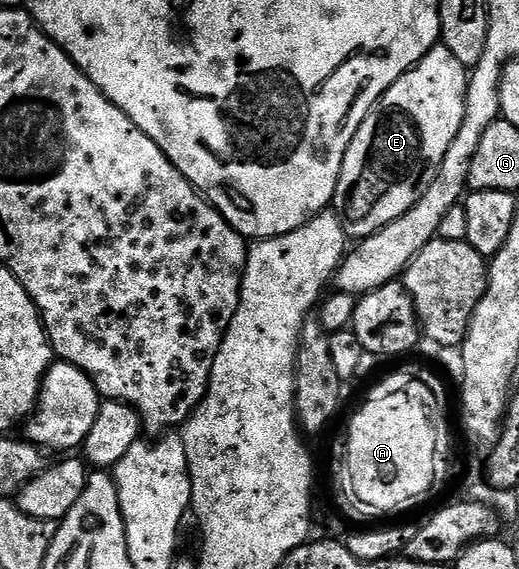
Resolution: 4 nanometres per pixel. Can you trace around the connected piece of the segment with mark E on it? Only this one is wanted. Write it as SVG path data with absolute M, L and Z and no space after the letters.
M437 43L375 104L345 151L335 188L333 205L348 238L362 239L381 231L393 223L393 219L401 219L401 215L413 209L417 199L429 191L429 183L437 179L437 171L441 167L441 159L445 159L445 151L449 151L449 143L453 143L453 139L457 139L457 131L461 131L468 80L468 66L462 65L449 47Z

